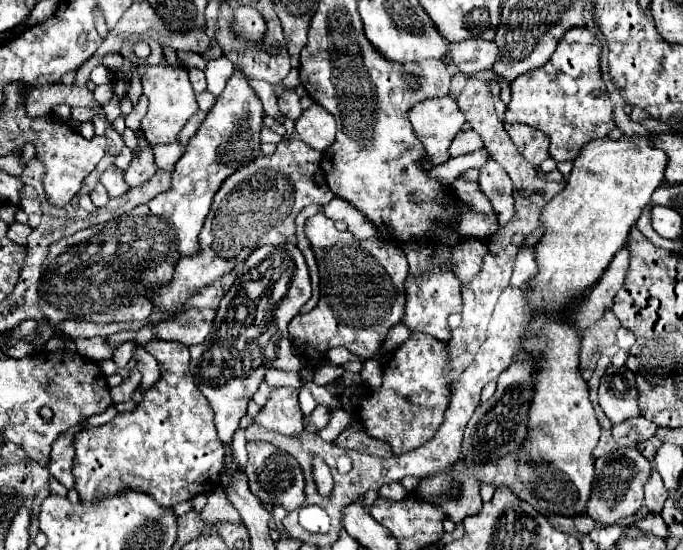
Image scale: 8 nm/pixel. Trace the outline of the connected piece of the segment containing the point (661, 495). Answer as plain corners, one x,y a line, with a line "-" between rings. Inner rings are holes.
653,468
651,478
647,480
647,486
645,486
645,506
647,506
647,510
649,512
661,512
665,498
667,498
667,490
663,486
663,480
659,478
659,472

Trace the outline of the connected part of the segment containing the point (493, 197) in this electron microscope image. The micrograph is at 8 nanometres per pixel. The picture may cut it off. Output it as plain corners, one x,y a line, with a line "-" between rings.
487,160
487,164
479,172
481,172
479,186
481,186
483,194
491,200
495,214
499,218
499,228
503,228
515,216
513,182
495,160

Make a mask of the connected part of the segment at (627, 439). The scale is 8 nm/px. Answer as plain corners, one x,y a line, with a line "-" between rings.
637,416
637,418
629,418
627,422
615,424
613,438
619,448
627,448
627,446
635,446
641,440
651,438
655,434
655,430
657,430
657,426
653,422
649,422
643,416

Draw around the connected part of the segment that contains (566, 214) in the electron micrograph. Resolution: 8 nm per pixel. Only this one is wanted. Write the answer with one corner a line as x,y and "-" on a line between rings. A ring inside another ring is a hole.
653,134
647,136
623,136
619,140
591,140
583,146
579,156
573,162
571,176
567,186
557,198
553,198
541,214
541,224
545,226
545,234
537,244
537,266
539,272
527,286
535,288
535,296
527,298
527,320
531,310
549,310
553,314
567,308
567,302
573,304
587,288
591,288
605,268
609,266
611,258
625,246
627,234
631,226
639,220
641,210
651,202
653,190
663,182
667,166
667,154
653,146

